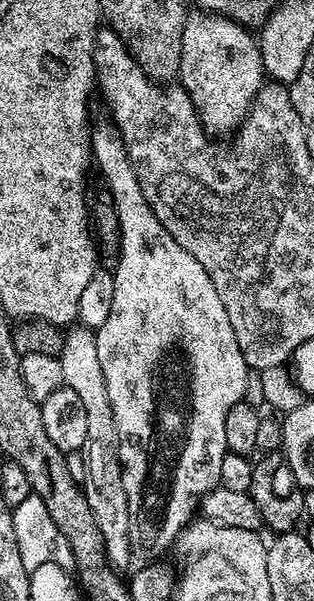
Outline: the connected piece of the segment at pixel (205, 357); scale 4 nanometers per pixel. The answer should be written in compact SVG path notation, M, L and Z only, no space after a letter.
M111 127L93 130L92 133L92 157L95 166L100 167L100 175L108 186L110 202L116 208L116 216L120 222L120 250L115 260L114 268L114 299L110 305L110 313L105 324L95 332L98 345L98 359L102 361L102 377L106 377L106 389L110 393L110 409L114 409L114 421L118 429L118 445L120 446L120 468L122 469L122 485L126 489L126 501L128 502L129 535L133 544L144 551L164 551L176 543L181 531L193 522L197 514L200 500L204 496L220 486L220 474L222 473L222 457L229 454L226 445L226 413L235 403L241 402L248 391L248 375L250 368L242 357L242 349L238 349L238 341L234 337L234 325L230 325L230 317L226 317L226 307L222 305L222 299L218 297L218 291L214 289L214 281L210 281L210 273L202 269L202 265L154 217L154 209L146 201L142 193L142 185L139 177L134 173L132 163L128 159L125 144L120 140L120 135Z

